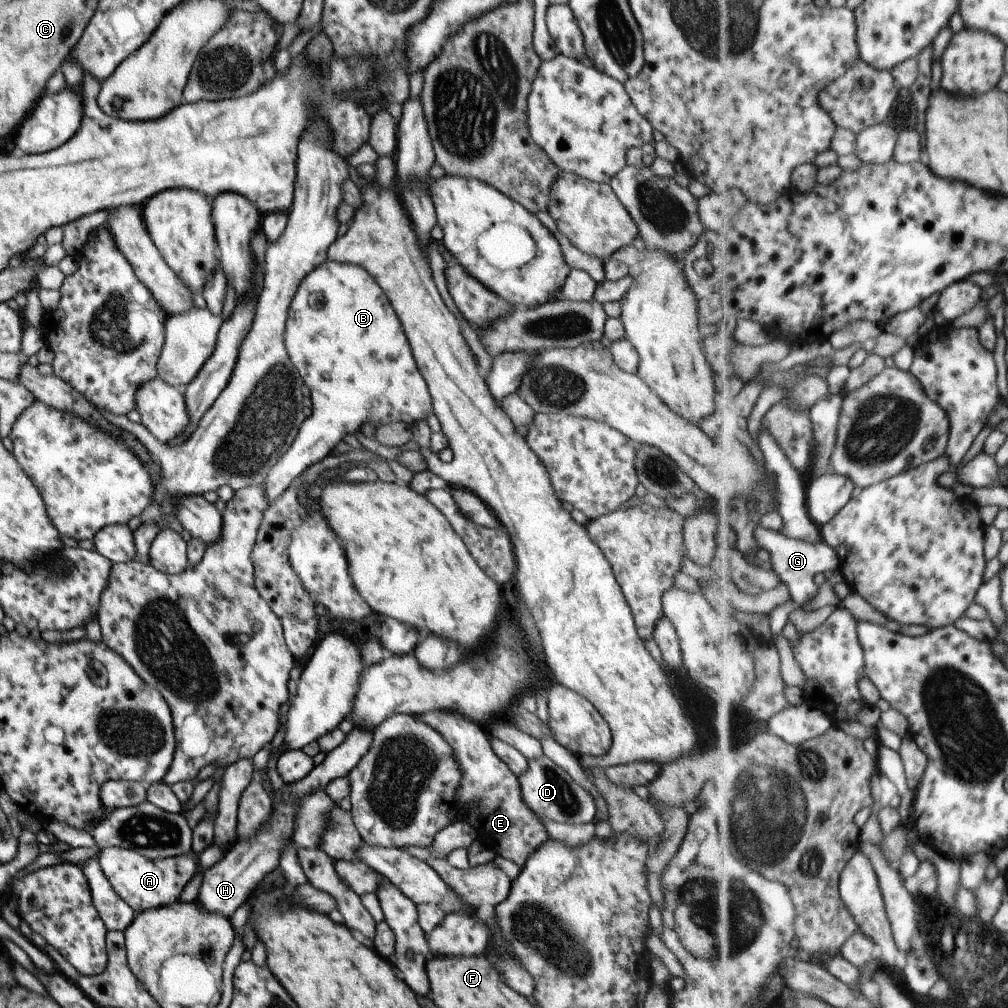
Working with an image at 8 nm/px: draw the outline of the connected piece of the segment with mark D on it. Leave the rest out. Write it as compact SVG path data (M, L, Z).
M546 755L528 760L526 772L517 776L522 800L528 808L544 818L566 824L586 824L593 822L596 804L592 795L562 768L556 765Z

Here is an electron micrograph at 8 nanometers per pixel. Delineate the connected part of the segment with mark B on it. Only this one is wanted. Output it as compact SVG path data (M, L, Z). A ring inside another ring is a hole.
M327 260L310 272L290 303L284 344L294 368L310 389L312 413L302 422L292 446L264 480L264 494L269 504L280 498L304 470L330 455L344 436L356 433L365 423L373 423L375 429L392 422L412 426L420 420L428 420L433 412L428 385L416 370L417 364L400 319L382 288L362 266Z

